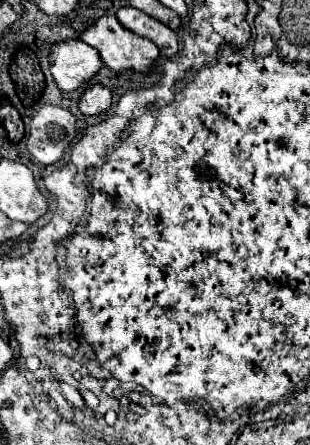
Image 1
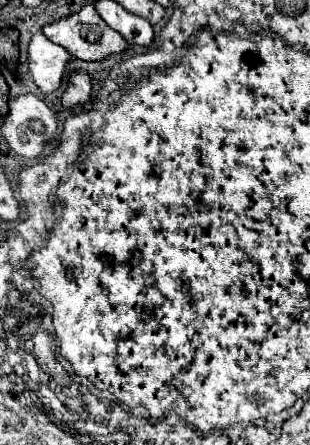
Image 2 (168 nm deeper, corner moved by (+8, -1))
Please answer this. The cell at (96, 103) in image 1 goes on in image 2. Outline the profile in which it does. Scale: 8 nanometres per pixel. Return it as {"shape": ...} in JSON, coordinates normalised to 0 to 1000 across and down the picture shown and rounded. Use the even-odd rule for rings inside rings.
{"shape":[[[265,157],[239,162],[226,171],[226,189],[219,202],[200,211],[200,238],[232,247],[252,238],[271,238],[290,229],[290,211],[297,211],[297,189],[290,189],[290,171]]]}

